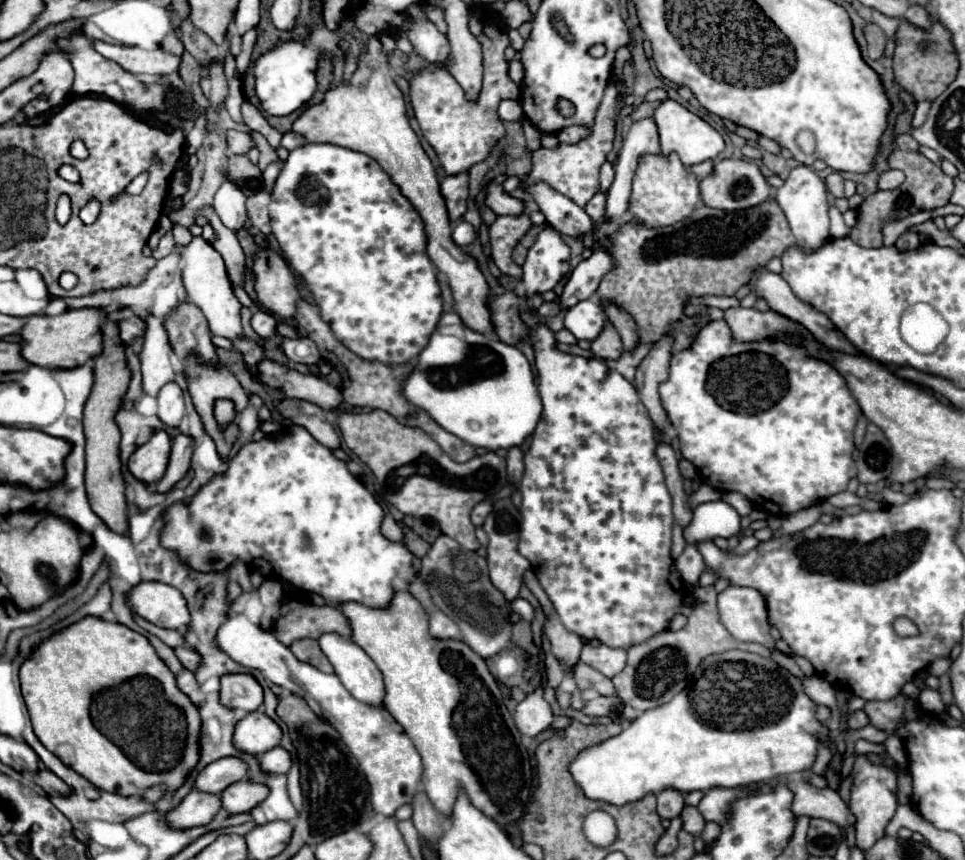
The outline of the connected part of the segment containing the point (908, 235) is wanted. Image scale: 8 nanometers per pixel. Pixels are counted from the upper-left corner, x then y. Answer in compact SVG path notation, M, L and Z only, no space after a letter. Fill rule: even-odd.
M905 231L899 239L897 239L897 243L895 243L901 251L907 251L907 249L915 249L917 245L919 245L919 233L915 233L915 231Z

